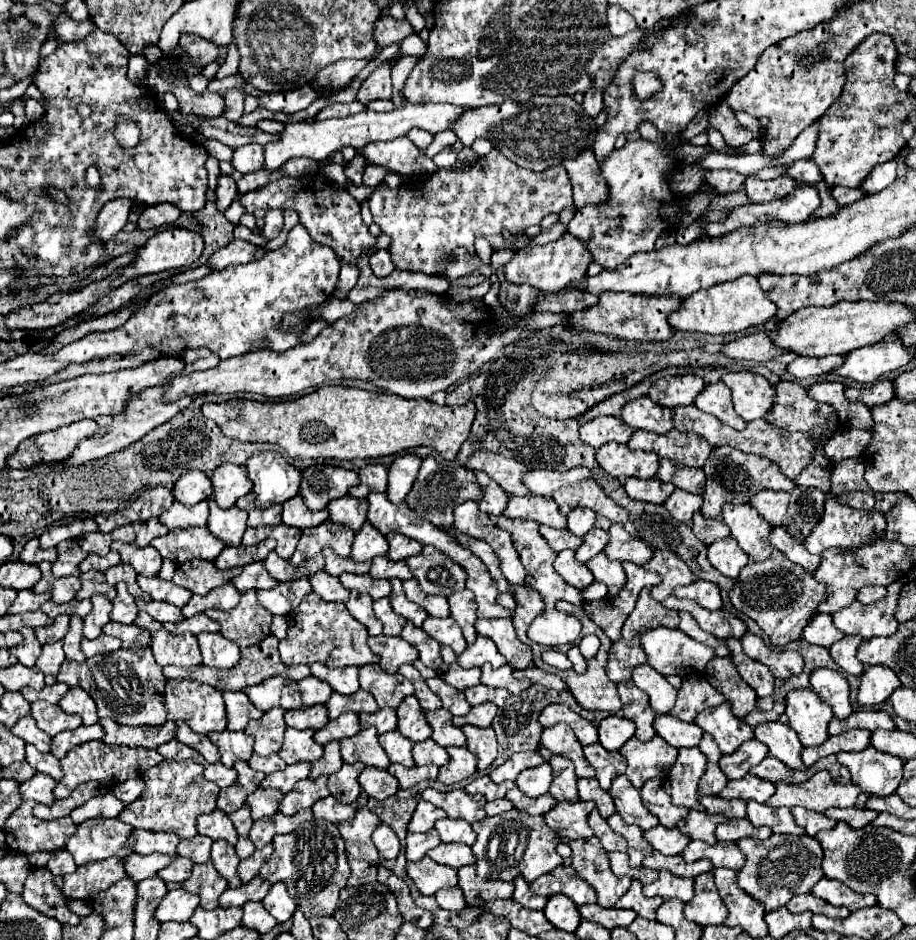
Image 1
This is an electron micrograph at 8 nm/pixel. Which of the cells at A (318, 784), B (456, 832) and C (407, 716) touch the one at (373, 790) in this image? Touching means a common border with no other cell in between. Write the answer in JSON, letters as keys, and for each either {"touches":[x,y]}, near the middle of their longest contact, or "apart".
{"A":"apart","B":"apart","C":"apart"}

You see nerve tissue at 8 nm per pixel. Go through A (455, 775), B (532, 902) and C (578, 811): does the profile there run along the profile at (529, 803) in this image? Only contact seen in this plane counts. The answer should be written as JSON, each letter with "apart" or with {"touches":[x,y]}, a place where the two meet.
{"A":"apart","B":"apart","C":{"touches":[550,808]}}

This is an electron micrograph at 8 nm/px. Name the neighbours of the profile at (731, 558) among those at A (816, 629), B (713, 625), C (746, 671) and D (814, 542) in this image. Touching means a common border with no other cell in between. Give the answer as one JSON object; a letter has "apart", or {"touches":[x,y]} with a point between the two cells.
{"A":"apart","B":"apart","C":"apart","D":"apart"}

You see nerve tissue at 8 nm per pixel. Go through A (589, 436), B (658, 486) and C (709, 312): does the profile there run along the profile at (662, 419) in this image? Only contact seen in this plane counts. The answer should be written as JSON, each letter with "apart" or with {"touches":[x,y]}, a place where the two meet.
{"A":{"touches":[627,424]},"B":"apart","C":"apart"}

